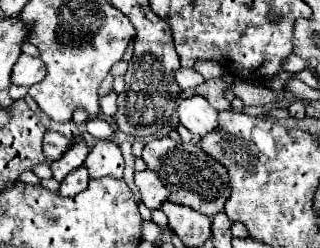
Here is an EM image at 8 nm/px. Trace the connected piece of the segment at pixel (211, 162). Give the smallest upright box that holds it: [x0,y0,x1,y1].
[143,137,231,217]

